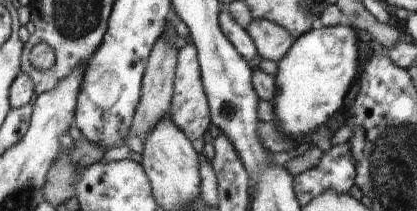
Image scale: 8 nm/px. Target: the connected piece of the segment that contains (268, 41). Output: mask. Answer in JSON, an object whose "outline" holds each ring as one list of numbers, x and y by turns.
{"outline":[[253,19,246,32,254,40,263,59,279,63,285,59,294,45,294,38,281,25,266,19]]}

